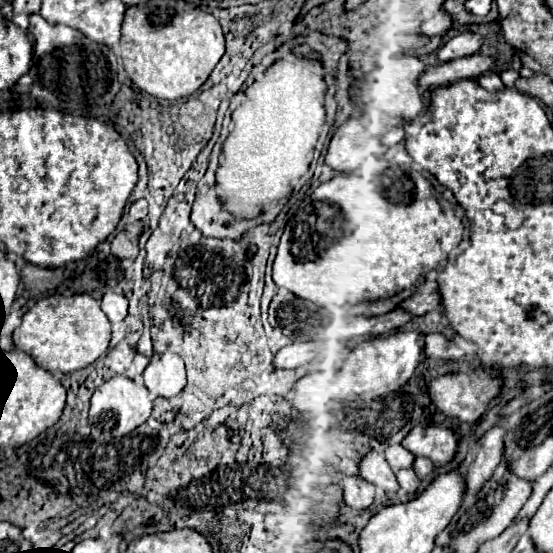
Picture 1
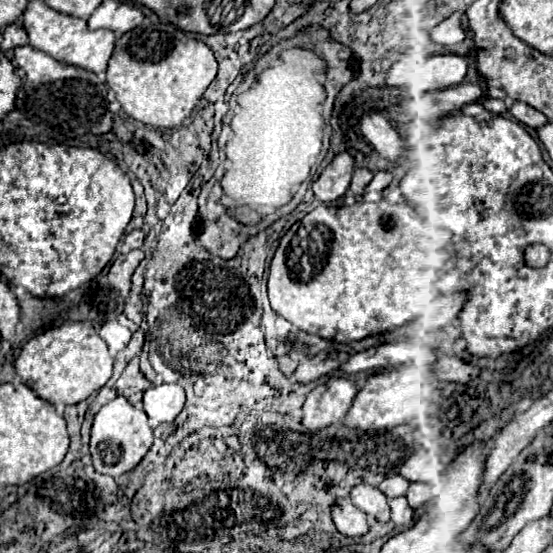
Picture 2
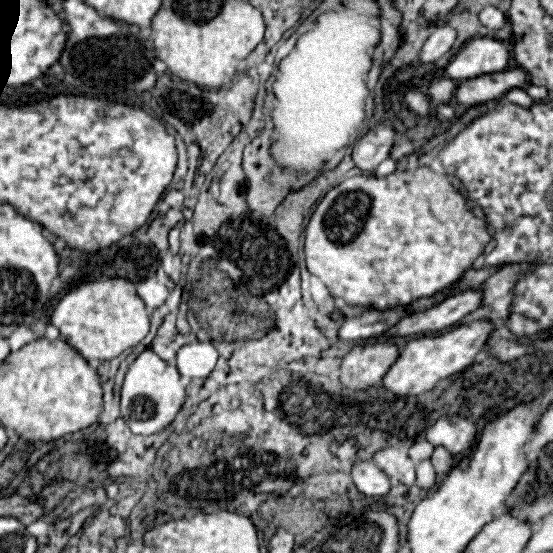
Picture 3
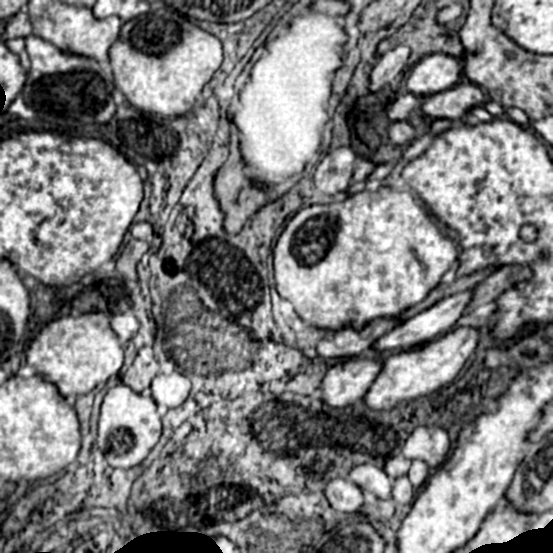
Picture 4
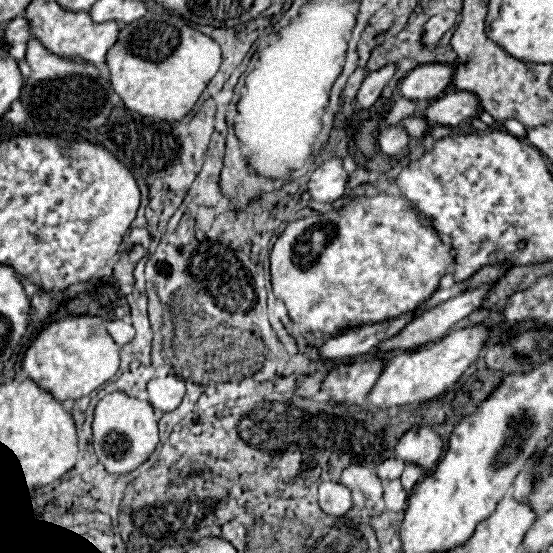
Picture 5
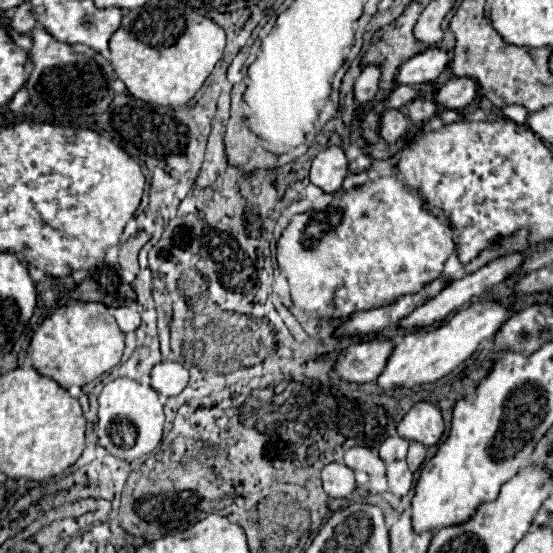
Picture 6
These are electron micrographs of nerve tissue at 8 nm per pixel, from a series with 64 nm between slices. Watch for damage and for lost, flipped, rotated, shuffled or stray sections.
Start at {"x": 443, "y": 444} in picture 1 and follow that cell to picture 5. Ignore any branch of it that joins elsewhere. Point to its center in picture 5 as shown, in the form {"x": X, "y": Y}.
{"x": 421, "y": 445}

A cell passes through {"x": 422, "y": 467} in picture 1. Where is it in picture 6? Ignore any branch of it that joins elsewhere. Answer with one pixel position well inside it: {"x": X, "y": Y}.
{"x": 417, "y": 455}

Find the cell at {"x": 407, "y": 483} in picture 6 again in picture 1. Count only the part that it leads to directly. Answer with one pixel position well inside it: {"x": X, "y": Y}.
{"x": 407, "y": 479}

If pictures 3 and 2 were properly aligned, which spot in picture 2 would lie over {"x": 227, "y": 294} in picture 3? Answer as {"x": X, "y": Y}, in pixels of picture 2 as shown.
{"x": 193, "y": 334}

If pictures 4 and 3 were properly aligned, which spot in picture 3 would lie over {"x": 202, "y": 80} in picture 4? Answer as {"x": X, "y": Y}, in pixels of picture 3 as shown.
{"x": 243, "y": 52}

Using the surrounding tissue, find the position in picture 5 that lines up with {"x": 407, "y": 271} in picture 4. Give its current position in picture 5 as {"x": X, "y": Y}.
{"x": 402, "y": 278}

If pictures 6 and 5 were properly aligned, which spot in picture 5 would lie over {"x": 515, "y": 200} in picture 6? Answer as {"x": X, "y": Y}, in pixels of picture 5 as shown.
{"x": 513, "y": 216}

